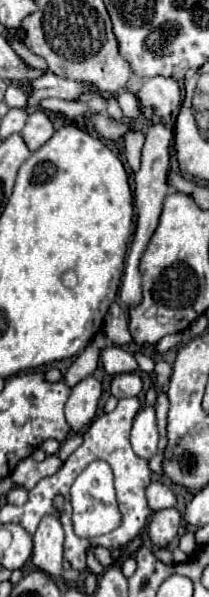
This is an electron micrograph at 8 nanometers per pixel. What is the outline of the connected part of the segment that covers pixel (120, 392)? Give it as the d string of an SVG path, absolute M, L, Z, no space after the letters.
M121 373L115 375L111 381L111 395L117 399L135 397L141 393L141 389L143 389L143 381L139 373Z

